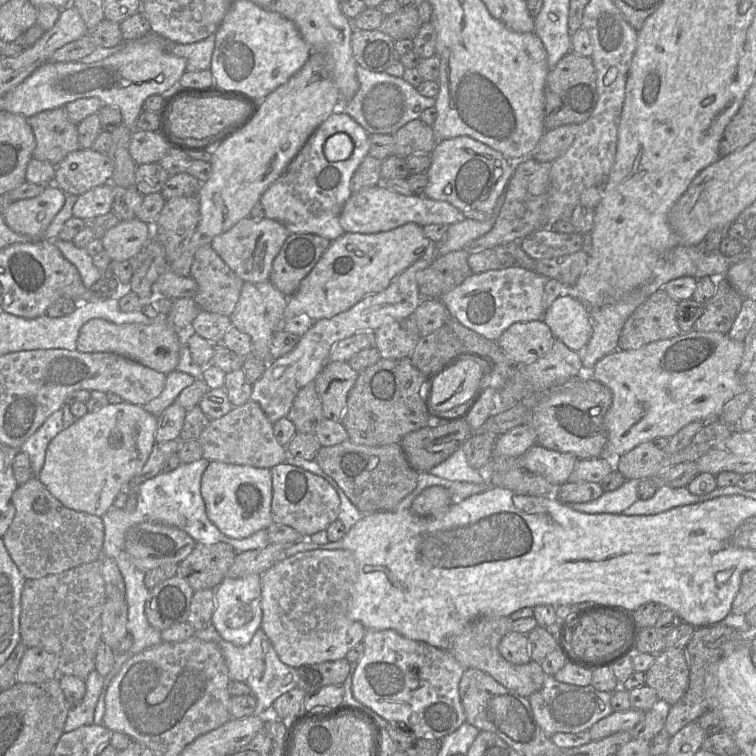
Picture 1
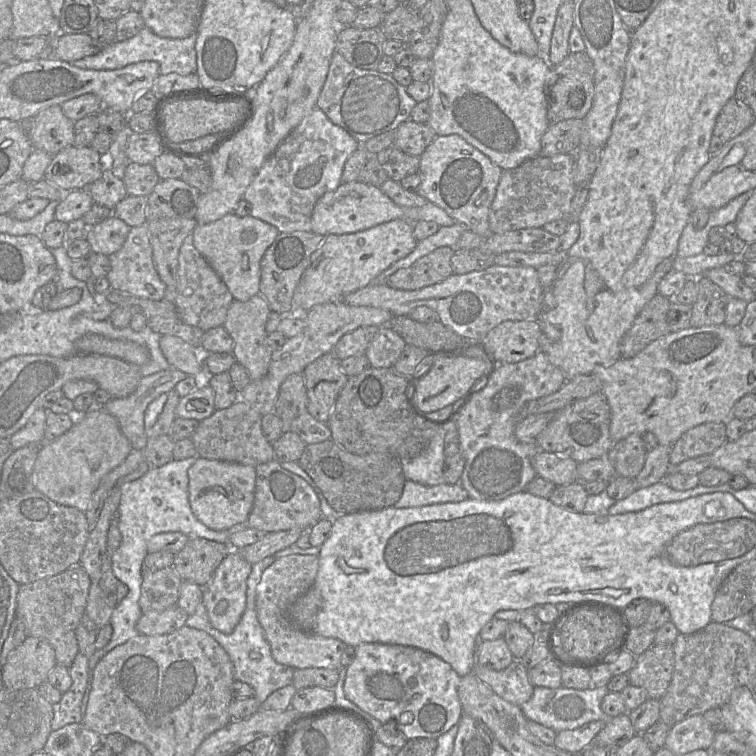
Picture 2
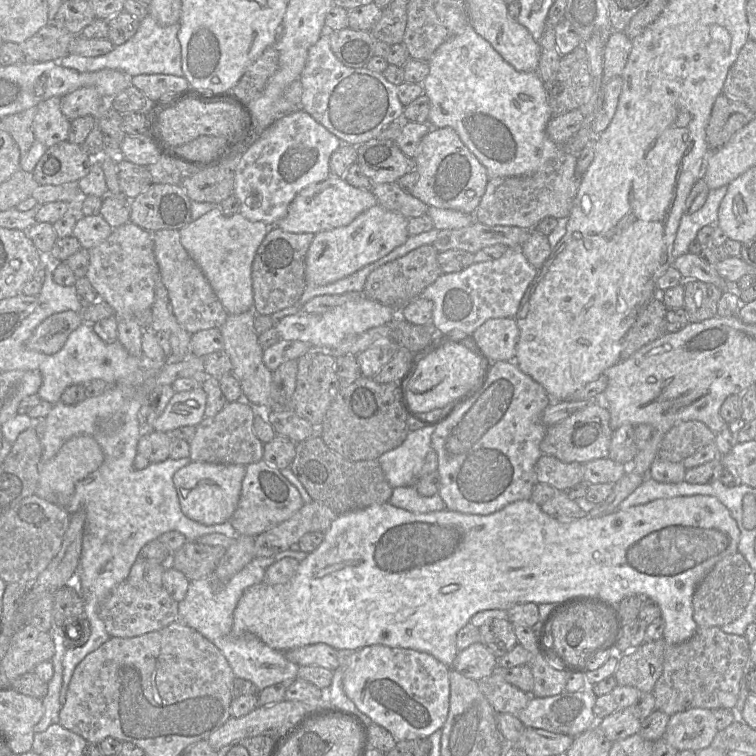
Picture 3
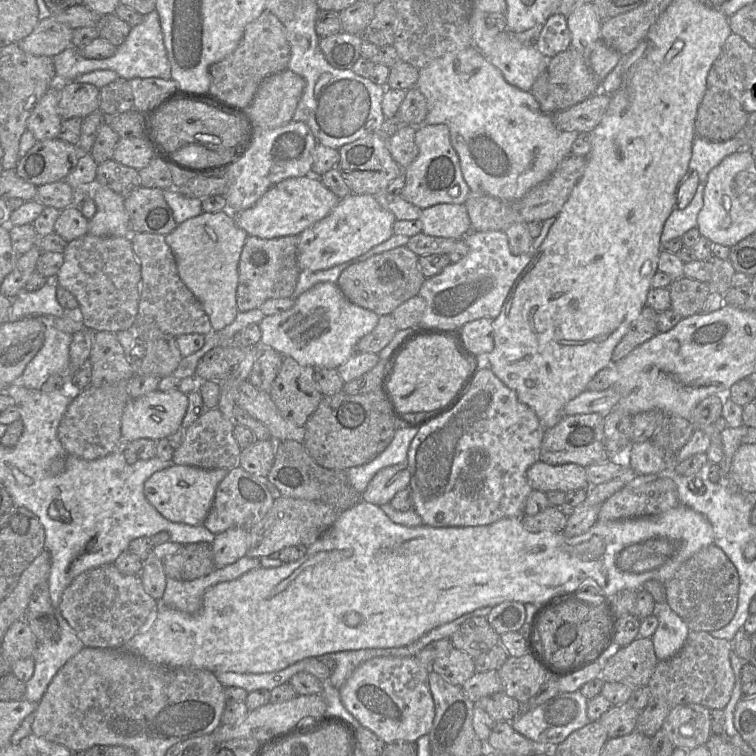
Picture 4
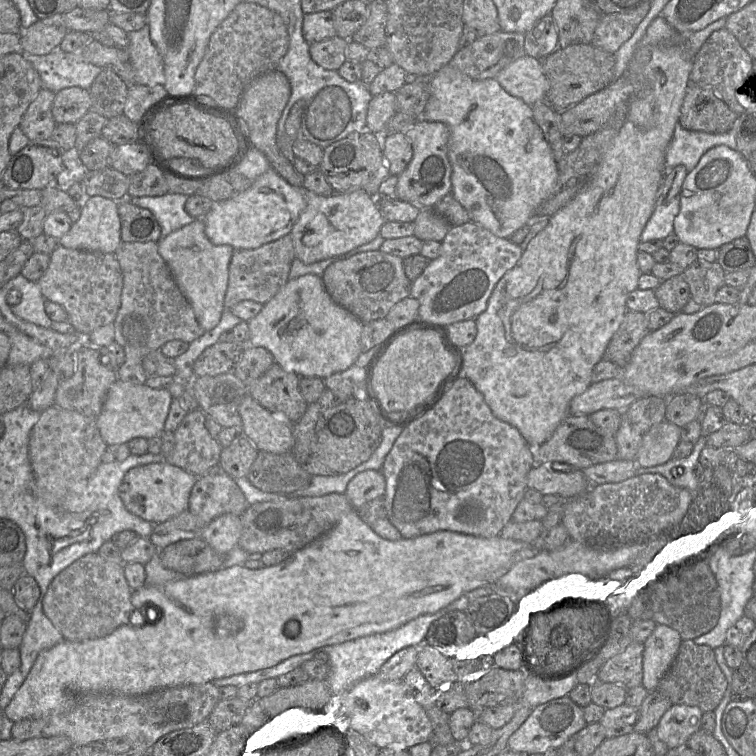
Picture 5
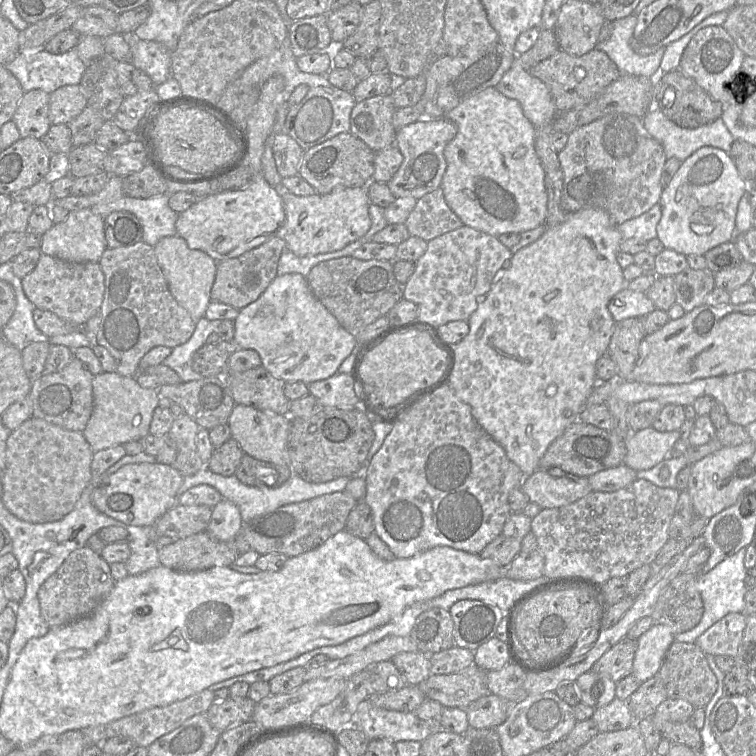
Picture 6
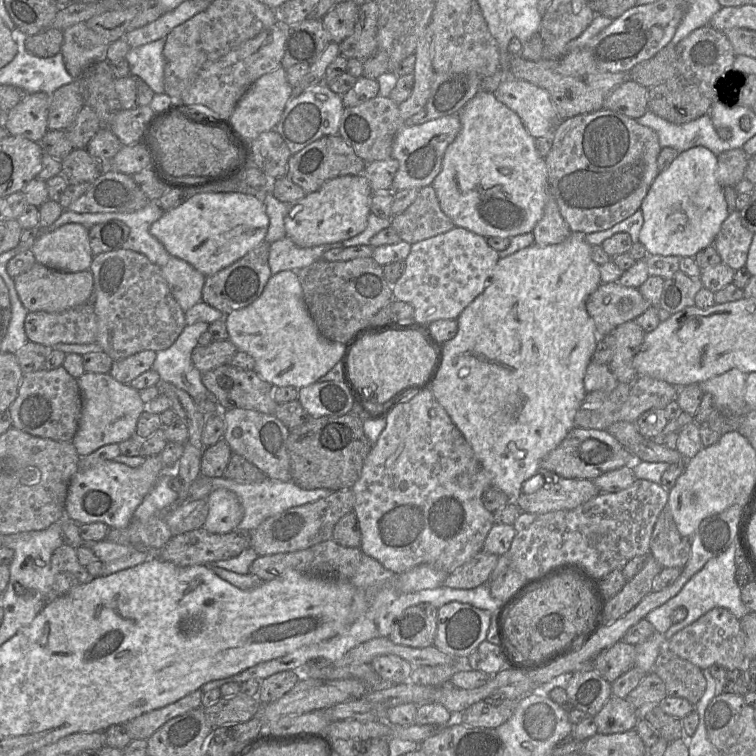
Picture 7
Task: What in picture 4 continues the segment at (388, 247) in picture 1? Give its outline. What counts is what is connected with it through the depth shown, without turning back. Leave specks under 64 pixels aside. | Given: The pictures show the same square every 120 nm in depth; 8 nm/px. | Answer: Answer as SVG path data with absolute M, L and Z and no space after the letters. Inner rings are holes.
M350 194L339 200L330 213L299 235L297 260L300 270L317 272L356 258L388 240L395 216L368 194Z

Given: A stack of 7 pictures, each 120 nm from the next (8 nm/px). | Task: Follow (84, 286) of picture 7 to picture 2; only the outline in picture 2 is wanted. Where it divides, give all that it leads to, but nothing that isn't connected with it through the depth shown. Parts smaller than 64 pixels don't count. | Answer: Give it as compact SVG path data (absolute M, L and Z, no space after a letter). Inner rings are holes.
M147 225L131 228L122 248L109 256L110 271L106 278L111 289L128 292L136 297L148 300L163 300L166 285L160 279L153 261L152 245Z

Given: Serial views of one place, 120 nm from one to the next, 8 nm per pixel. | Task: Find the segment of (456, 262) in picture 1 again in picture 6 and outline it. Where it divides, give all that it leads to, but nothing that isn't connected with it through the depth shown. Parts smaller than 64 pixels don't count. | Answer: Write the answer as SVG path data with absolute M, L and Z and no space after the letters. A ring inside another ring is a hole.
M345 256L315 265L306 280L314 296L354 336L379 317L387 315L403 299L403 285L394 276L393 261Z

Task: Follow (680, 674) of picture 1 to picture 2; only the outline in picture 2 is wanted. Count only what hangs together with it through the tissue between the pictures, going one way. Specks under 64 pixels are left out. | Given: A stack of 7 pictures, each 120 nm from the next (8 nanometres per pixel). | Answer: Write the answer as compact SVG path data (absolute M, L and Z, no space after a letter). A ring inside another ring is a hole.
M654 644L635 658L635 663L627 673L629 685L646 690L649 698L660 700L666 693L674 670L674 651L672 645Z

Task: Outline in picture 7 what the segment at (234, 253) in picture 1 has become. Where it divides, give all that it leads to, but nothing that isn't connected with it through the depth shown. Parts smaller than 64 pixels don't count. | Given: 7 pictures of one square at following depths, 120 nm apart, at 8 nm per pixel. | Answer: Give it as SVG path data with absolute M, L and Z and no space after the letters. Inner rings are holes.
M173 256L160 268L172 296L184 312L201 302L206 280L204 274L186 261Z

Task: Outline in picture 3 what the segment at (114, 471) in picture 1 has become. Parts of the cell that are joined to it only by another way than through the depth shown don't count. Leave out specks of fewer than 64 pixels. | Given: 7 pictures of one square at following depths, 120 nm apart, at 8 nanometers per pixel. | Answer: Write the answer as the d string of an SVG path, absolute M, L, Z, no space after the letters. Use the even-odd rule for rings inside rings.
M93 436L72 437L64 443L53 458L39 465L35 495L55 505L66 507L73 496L76 484L97 470L103 461L102 448Z

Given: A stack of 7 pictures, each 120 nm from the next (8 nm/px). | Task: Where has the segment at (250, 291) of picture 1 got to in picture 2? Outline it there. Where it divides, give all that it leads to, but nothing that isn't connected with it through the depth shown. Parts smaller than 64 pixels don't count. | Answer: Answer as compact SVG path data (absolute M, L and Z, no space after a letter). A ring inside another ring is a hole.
M257 294L245 302L233 301L223 324L223 328L234 340L232 355L238 364L247 369L251 381L263 378L269 368L271 352L265 345L268 335L265 327L270 313L271 309L266 300L260 294Z

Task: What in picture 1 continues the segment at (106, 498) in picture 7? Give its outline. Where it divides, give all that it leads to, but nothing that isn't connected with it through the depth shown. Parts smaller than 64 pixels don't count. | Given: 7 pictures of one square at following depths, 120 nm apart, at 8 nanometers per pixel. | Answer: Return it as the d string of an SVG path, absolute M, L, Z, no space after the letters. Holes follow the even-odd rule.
M211 461L201 478L201 495L209 520L228 537L247 538L273 524L270 469Z

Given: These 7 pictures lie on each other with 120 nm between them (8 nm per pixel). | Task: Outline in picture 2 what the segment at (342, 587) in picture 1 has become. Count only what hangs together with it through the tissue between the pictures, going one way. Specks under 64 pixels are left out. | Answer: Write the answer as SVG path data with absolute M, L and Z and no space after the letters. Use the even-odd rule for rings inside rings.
M290 555L281 558L263 572L256 589L256 610L258 620L271 647L272 656L277 663L292 667L295 670L307 668L340 670L342 668L342 654L348 646L338 639L322 637L297 628L288 618L288 610L292 604L313 585L318 566L319 560L317 555Z

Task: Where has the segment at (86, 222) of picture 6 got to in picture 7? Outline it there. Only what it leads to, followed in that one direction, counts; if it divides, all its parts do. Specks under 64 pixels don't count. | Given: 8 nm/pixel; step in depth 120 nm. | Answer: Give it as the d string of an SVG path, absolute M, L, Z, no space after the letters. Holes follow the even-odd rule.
M77 223L44 233L40 228L40 235L31 248L36 263L67 273L89 270L94 256L88 233L88 228Z

